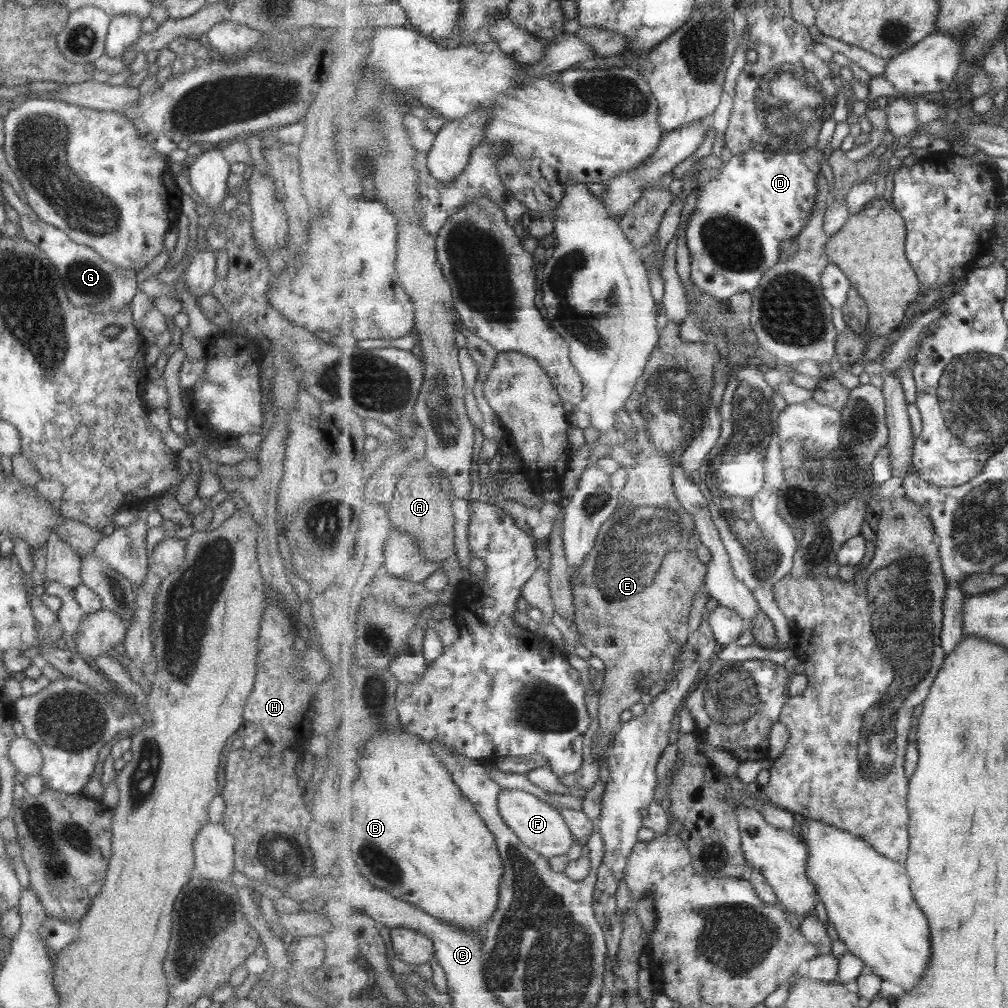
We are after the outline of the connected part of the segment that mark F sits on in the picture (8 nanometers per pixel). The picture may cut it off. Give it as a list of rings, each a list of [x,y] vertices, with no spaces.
[[[504,788],[499,796],[499,805],[501,816],[513,832],[516,832],[529,848],[540,852],[545,858],[566,855],[573,844],[581,843],[573,839],[574,834],[557,808],[533,793],[521,789]]]

